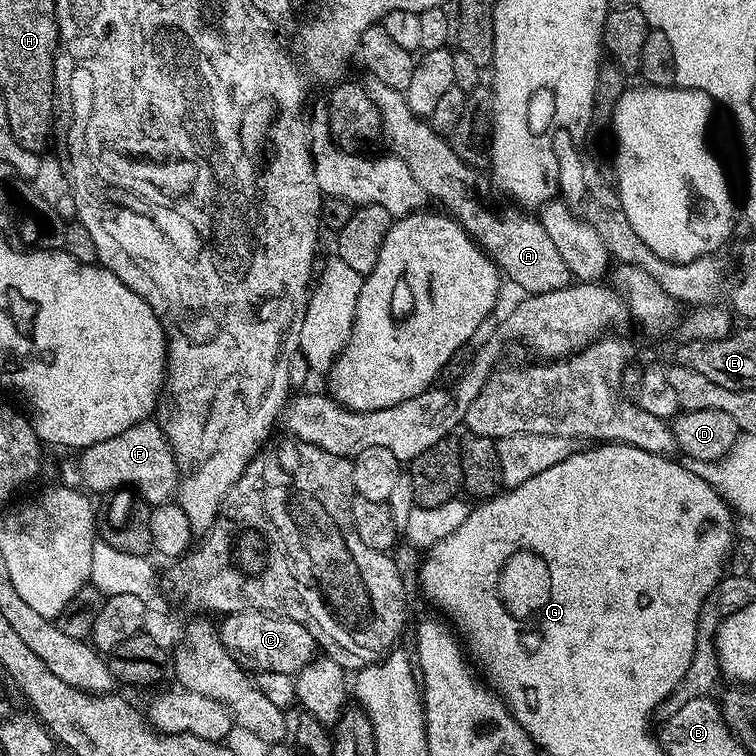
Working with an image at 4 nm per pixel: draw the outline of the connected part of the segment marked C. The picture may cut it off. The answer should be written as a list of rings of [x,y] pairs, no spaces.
[[[250,611],[225,615],[219,621],[218,635],[226,650],[245,665],[253,664],[253,669],[290,677],[295,677],[307,664],[311,664],[318,652],[316,640],[306,625],[274,613]]]

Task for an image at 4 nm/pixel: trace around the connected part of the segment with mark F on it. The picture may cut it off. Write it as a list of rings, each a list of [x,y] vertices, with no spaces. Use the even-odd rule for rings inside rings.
[[[149,418],[138,422],[130,426],[130,430],[122,430],[122,434],[106,438],[106,442],[98,442],[83,449],[79,456],[78,471],[83,485],[87,489],[93,488],[90,489],[93,493],[112,494],[131,486],[152,506],[167,504],[177,495],[178,481],[182,473],[176,466],[176,455],[155,419]]]

